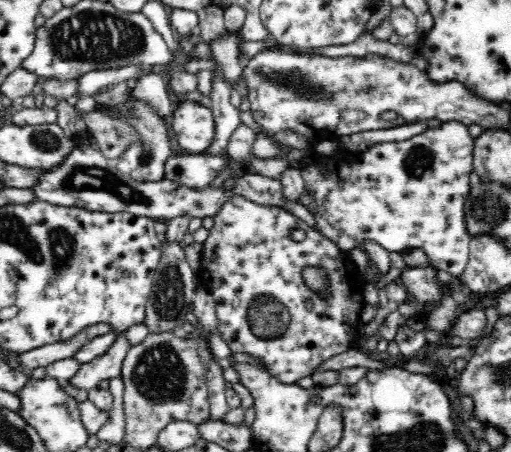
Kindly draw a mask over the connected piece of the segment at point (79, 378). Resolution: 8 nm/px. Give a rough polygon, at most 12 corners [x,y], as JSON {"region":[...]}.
{"region":[[117,332],[111,349],[87,364],[67,382],[78,389],[98,388],[118,378],[130,340]]}

